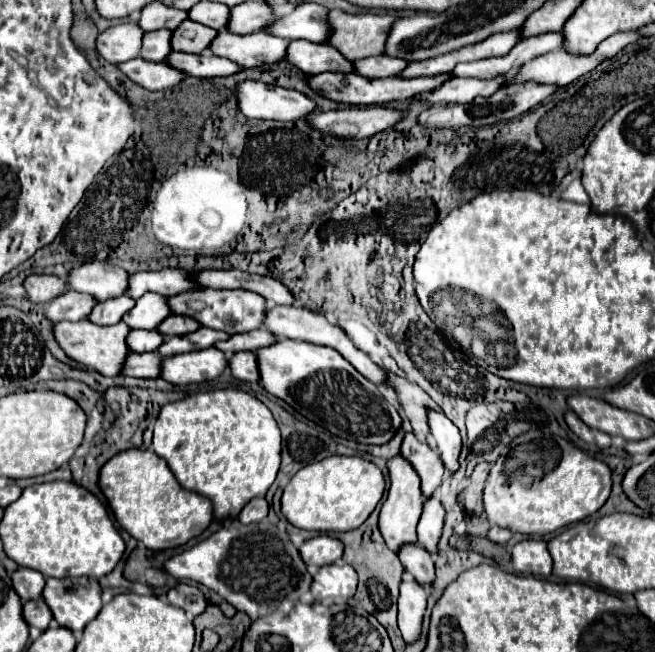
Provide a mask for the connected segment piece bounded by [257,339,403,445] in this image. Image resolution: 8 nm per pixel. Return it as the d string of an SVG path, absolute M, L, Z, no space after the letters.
M277 339L275 345L257 351L261 385L275 397L293 405L311 421L323 425L333 435L357 441L363 445L385 445L397 431L403 419L397 405L389 403L379 387L367 383L351 363L347 363L335 349L319 347L305 341Z

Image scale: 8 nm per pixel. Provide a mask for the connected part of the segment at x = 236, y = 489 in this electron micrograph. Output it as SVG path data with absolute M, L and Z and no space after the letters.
M215 389L163 405L155 423L153 451L169 463L173 475L185 489L211 499L215 519L223 521L237 517L241 507L251 499L265 497L273 485L281 465L281 431L273 413L257 397L239 389Z

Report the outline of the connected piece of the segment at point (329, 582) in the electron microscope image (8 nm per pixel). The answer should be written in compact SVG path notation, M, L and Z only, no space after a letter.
M333 563L319 569L319 573L313 577L311 593L317 601L343 597L351 599L357 589L357 575L347 563Z

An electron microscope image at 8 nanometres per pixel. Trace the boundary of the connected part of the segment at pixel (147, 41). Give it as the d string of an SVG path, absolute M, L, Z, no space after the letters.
M159 29L143 35L141 57L149 61L167 61L171 53L171 31Z

